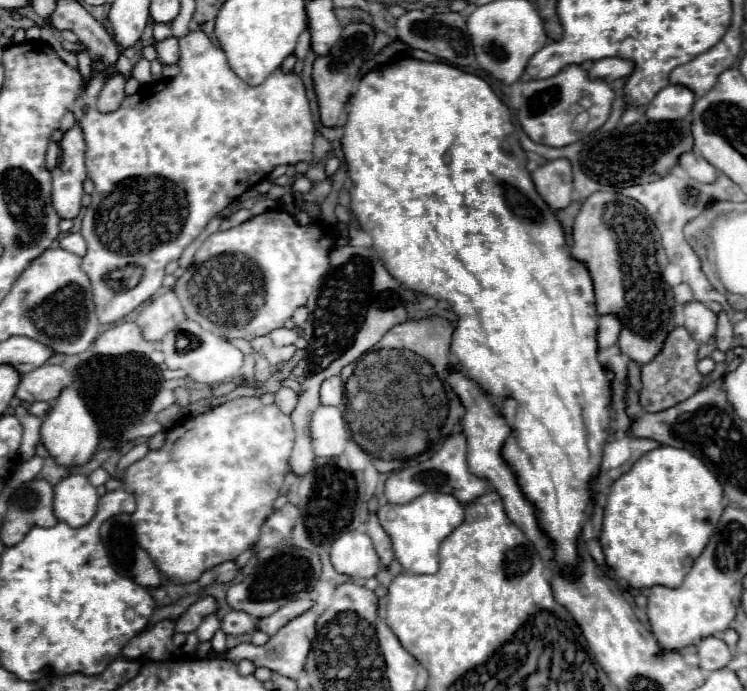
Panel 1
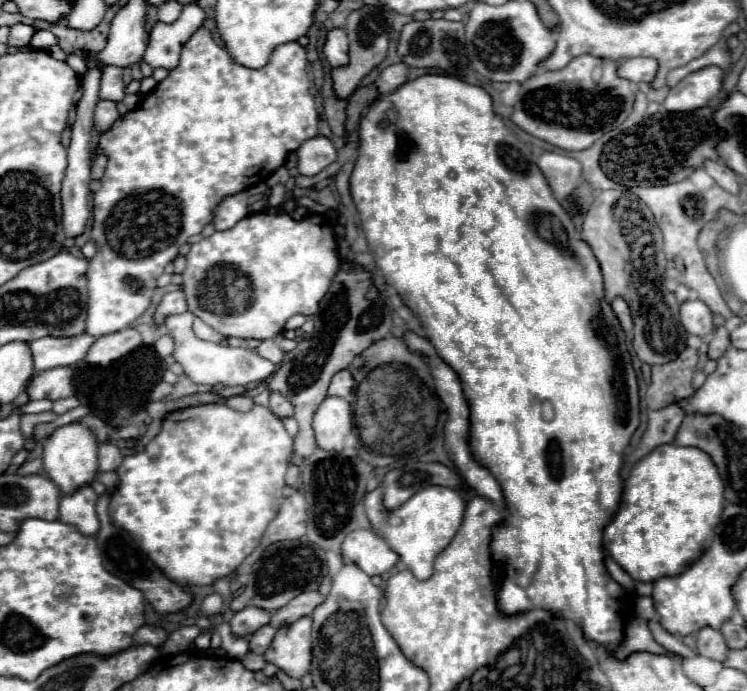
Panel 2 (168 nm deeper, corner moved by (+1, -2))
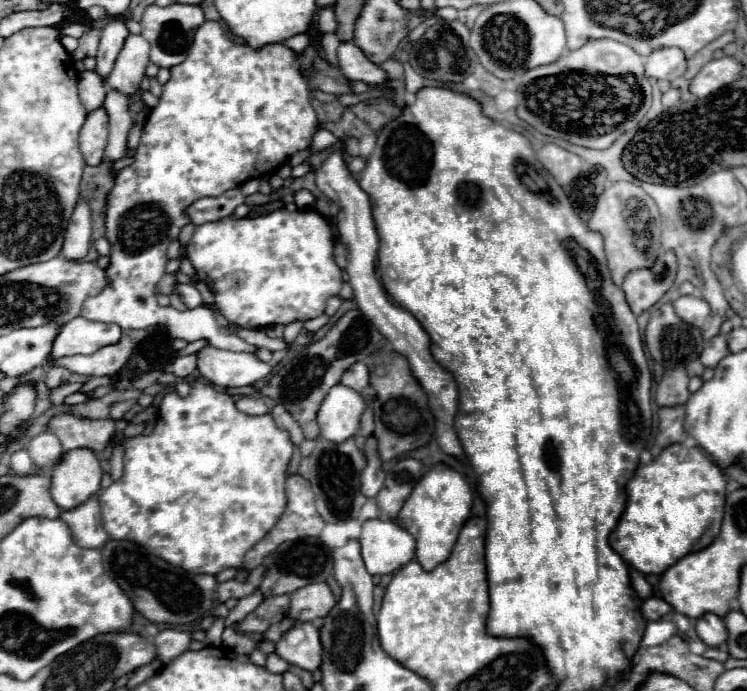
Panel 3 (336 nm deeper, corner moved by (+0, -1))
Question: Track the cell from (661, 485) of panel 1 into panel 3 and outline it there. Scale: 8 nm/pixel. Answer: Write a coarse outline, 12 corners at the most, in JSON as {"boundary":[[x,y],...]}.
{"boundary":[[672,444],[626,484],[610,546],[662,574],[720,532],[724,472]]}

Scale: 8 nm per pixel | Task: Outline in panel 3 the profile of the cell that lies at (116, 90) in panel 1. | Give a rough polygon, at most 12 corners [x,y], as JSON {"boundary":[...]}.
{"boundary":[[104,108],[88,114],[80,132],[80,152],[98,166],[108,140]]}

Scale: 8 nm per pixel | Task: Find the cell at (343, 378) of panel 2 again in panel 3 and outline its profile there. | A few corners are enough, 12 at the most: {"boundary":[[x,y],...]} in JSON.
{"boundary":[[356,362],[342,384],[362,392],[370,384],[368,366]]}

